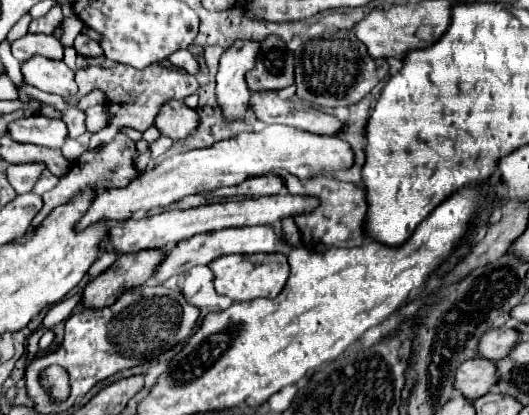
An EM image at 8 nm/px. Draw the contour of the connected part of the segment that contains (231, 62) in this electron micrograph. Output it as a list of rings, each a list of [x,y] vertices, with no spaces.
[[[236,40],[230,48],[224,50],[220,58],[220,68],[216,74],[216,96],[226,120],[238,120],[248,110],[250,90],[246,86],[244,74],[254,68],[258,52],[260,42]]]

